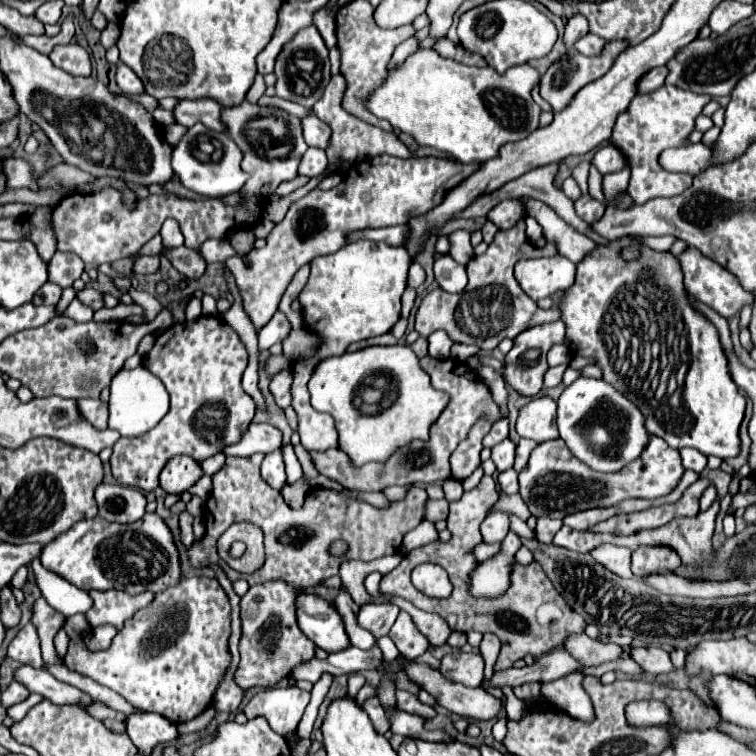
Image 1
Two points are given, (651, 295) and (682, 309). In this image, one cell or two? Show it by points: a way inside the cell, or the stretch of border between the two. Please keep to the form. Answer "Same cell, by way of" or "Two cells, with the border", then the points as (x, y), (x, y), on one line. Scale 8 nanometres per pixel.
Same cell, by way of (667, 298)

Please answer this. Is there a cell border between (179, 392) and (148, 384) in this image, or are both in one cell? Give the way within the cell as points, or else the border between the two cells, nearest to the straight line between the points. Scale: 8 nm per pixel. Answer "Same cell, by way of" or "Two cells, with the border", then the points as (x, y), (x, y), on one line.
Two cells, with the border (119, 437), (131, 438), (146, 435), (146, 432), (153, 430), (156, 424), (164, 419), (169, 410), (169, 394), (164, 383), (143, 365)

